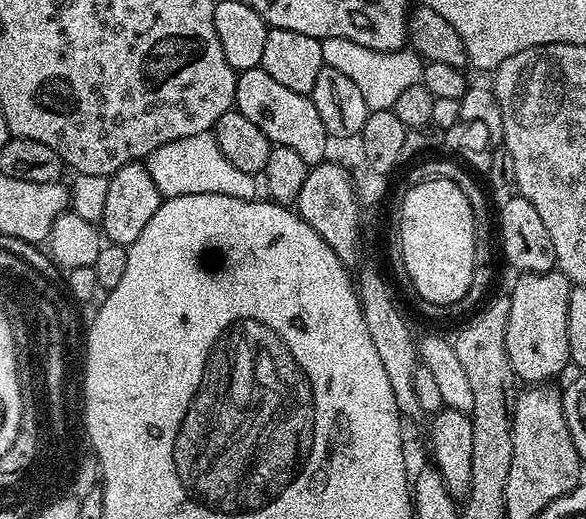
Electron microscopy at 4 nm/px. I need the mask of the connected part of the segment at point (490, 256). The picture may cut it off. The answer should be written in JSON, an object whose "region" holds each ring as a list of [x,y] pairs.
{"region":[[[422,162],[411,172],[409,181],[411,183],[422,182],[425,178],[439,178],[440,180],[452,180],[459,183],[462,191],[468,196],[468,204],[472,204],[474,209],[474,232],[476,235],[474,239],[474,275],[472,276],[472,284],[468,288],[468,292],[460,300],[453,302],[451,306],[441,306],[431,302],[422,302],[420,306],[423,312],[430,318],[459,317],[458,319],[461,319],[463,316],[479,309],[480,303],[487,297],[486,289],[489,288],[490,277],[494,274],[493,268],[490,267],[494,262],[494,254],[496,258],[495,247],[494,250],[490,247],[490,234],[492,238],[492,210],[490,214],[490,206],[486,203],[487,191],[484,189],[484,186],[484,191],[482,191],[481,184],[464,167],[457,166],[454,162]]]}

